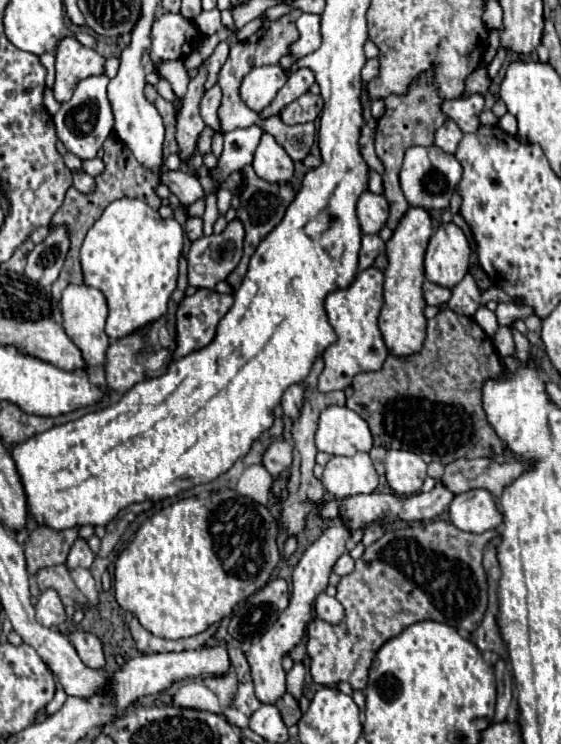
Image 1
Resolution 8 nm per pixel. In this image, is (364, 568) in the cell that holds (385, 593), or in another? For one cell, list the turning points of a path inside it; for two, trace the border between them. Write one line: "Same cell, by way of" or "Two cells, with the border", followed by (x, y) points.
Same cell, by way of (374, 583)

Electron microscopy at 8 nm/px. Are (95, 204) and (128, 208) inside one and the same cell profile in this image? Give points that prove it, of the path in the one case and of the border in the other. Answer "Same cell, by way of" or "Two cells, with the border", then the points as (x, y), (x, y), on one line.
Two cells, with the border (79, 256), (87, 231), (101, 217), (109, 203), (123, 197), (132, 197), (140, 199), (147, 203), (149, 207), (158, 210)

